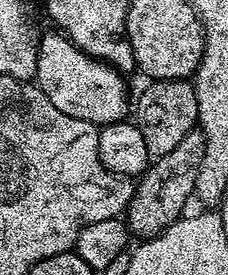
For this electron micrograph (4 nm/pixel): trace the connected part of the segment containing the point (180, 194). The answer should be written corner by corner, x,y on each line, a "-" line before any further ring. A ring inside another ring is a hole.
196,128
165,156
154,159
146,172
135,182
135,195
131,197
125,211
127,229
136,239
156,238
165,228
169,228
178,218
184,217
188,209
187,201
192,201
197,172
205,160
205,136
-
184,209
184,210
183,210

